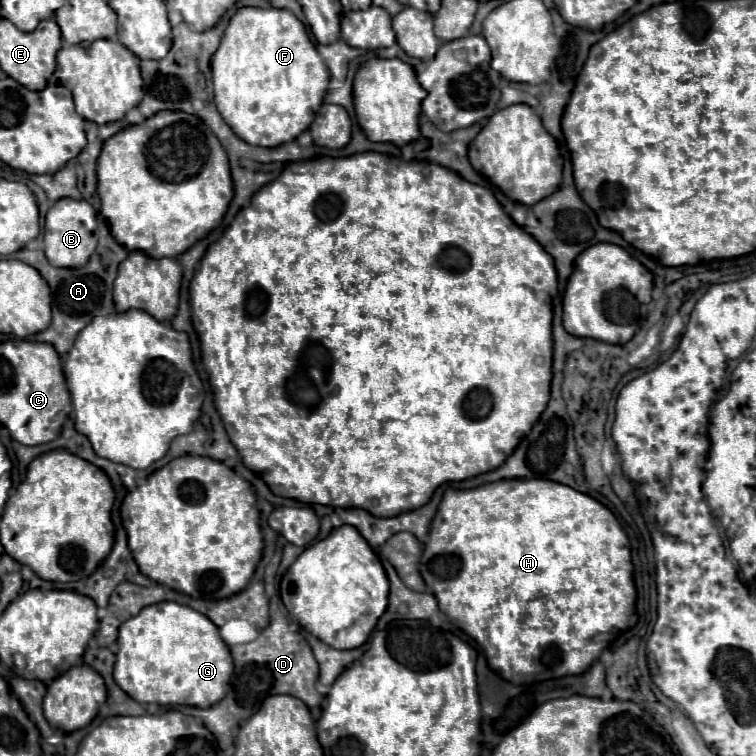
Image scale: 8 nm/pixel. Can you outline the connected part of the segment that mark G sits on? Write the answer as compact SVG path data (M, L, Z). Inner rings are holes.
M152 604L120 626L114 680L136 702L208 708L226 696L232 672L230 648L224 644L218 626L190 606Z

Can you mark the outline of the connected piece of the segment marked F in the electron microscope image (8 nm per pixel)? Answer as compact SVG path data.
M240 8L212 56L214 100L236 136L254 146L280 146L296 140L312 124L330 72L306 34L306 26L282 8Z

